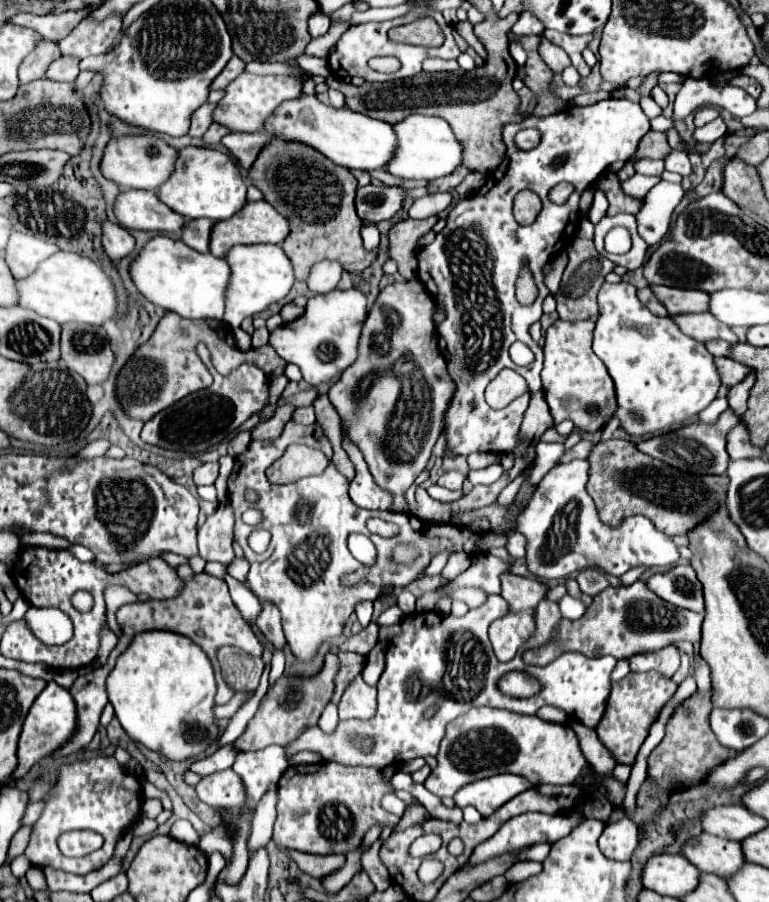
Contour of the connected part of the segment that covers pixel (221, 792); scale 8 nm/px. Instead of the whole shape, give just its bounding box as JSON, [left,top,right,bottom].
[196,769,244,807]

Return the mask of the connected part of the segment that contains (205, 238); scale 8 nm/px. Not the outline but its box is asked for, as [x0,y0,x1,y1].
[182,219,212,253]

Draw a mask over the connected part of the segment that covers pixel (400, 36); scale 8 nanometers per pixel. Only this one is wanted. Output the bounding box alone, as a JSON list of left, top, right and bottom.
[388,17,444,47]

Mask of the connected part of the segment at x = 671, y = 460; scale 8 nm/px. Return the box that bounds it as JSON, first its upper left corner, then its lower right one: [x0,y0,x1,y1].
[636,409,736,475]

